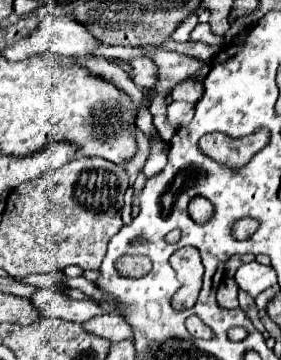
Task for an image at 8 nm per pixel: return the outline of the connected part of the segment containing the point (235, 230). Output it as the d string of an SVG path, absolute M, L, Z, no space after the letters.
M241 218L233 224L231 228L232 235L238 240L244 240L251 237L255 230L257 230L257 222L255 220L249 220L249 218Z

